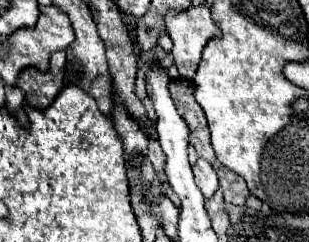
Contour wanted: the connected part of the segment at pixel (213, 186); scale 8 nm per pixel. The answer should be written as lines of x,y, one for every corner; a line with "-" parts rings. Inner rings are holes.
199,158
197,164
193,166
193,174
195,174
195,184
199,186
199,190
203,192
203,196
205,196
205,198
211,198
213,192
219,188
217,174
215,174
213,166
211,166
207,160

